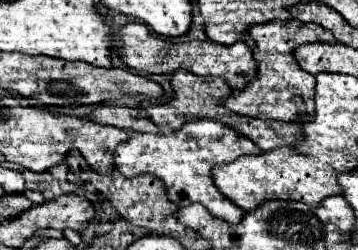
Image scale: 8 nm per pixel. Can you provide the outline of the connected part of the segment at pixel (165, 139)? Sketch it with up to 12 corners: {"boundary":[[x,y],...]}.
{"boundary":[[219,121],[169,135],[129,131],[115,169],[151,173],[171,203],[201,203],[235,223],[243,211],[211,167],[261,151]]}

